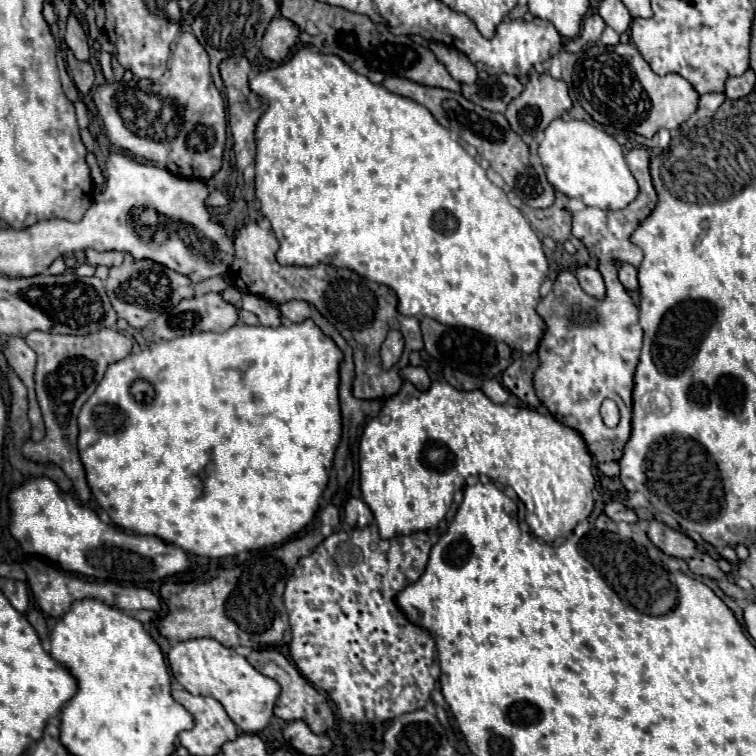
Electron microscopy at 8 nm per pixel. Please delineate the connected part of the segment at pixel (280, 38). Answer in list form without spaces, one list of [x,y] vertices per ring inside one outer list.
[[[278,15],[272,19],[270,27],[266,29],[260,49],[264,57],[272,61],[282,61],[290,53],[292,45],[298,41],[298,35],[300,35],[300,29],[292,21]]]

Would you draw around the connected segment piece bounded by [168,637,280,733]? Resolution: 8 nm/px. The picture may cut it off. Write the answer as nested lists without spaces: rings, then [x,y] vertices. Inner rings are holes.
[[[190,639],[174,643],[168,651],[168,665],[174,679],[192,695],[210,695],[218,699],[230,719],[242,729],[244,733],[258,733],[262,731],[272,717],[274,703],[280,693],[280,685],[256,671],[242,655],[234,649],[220,645],[216,639]]]

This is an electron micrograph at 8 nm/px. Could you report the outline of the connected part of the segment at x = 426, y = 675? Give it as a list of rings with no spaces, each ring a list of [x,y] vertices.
[[[370,525],[370,527],[364,527],[364,529],[352,529],[352,531],[336,531],[332,533],[330,537],[326,537],[314,551],[312,555],[308,557],[302,557],[290,577],[290,581],[286,583],[286,591],[284,591],[284,605],[288,609],[288,617],[290,617],[290,627],[292,627],[292,641],[290,641],[290,655],[292,655],[292,661],[296,663],[298,671],[316,687],[316,689],[322,689],[330,695],[330,699],[334,701],[336,709],[338,709],[338,715],[342,721],[346,723],[384,723],[388,719],[394,719],[402,713],[408,713],[408,711],[416,711],[416,709],[422,709],[428,701],[430,701],[430,691],[434,689],[434,677],[430,675],[430,667],[432,667],[432,661],[434,661],[434,641],[432,637],[412,625],[402,613],[400,609],[396,607],[394,603],[394,597],[398,591],[402,591],[410,581],[414,583],[426,569],[426,563],[428,563],[428,555],[430,555],[430,549],[432,549],[432,541],[428,537],[426,531],[418,531],[418,533],[412,533],[412,535],[398,535],[394,539],[382,539],[380,533],[378,533],[378,527],[374,529],[376,525]]]

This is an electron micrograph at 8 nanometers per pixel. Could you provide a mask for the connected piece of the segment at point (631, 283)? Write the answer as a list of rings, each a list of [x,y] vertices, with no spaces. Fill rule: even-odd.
[[[616,263],[618,267],[618,279],[626,289],[638,289],[638,279],[636,279],[636,267],[630,263]]]

